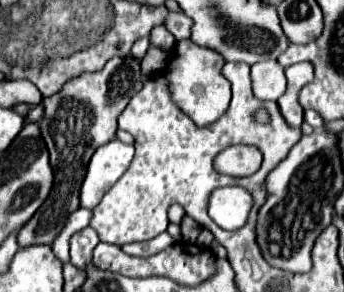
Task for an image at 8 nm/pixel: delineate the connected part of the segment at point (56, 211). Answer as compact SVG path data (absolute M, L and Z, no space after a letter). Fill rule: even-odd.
M133 56L111 58L101 72L85 74L77 80L65 84L61 92L51 98L43 98L45 114L39 122L41 136L47 144L53 168L53 188L49 198L39 206L33 218L17 232L19 248L35 244L53 244L53 240L63 230L67 218L79 208L79 188L87 172L87 164L93 152L111 142L117 132L117 118L125 110L127 102L139 88L143 88L141 66Z

